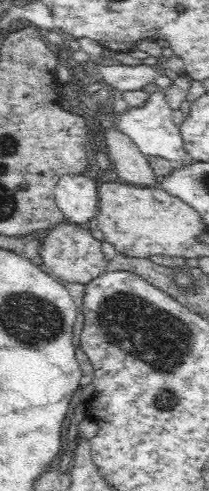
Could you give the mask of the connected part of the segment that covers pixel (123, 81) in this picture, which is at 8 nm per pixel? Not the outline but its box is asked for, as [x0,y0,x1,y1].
[100,63,159,92]

